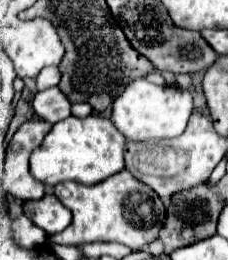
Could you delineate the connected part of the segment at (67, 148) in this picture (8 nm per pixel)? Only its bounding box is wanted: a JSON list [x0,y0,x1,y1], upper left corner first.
[31,115,125,187]

